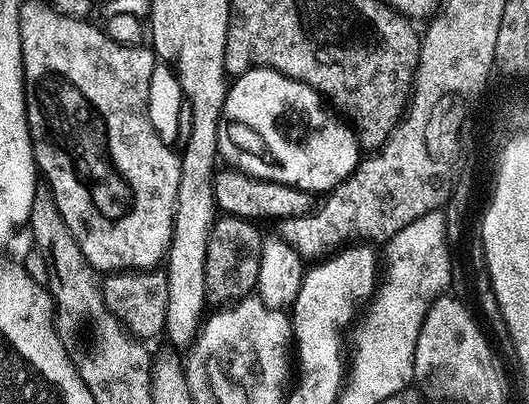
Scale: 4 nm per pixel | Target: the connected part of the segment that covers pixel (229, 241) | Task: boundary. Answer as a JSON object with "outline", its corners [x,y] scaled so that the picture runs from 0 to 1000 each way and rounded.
{"outline":[[[427,532],[406,550],[393,587],[386,676],[391,752],[440,755],[452,740],[467,738],[486,713],[499,582],[480,562],[486,559],[474,545],[448,542],[444,532]]]}

